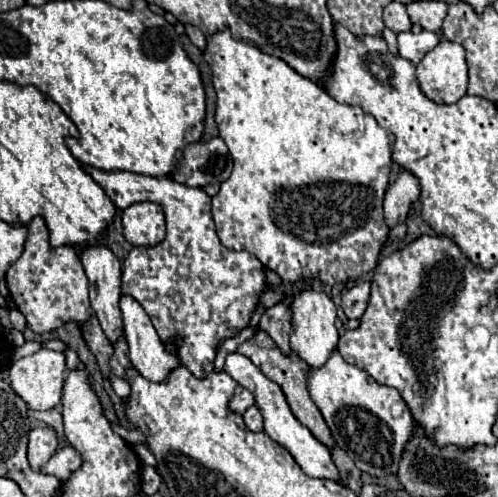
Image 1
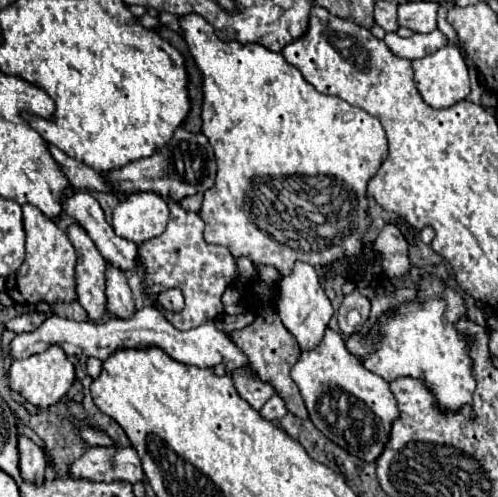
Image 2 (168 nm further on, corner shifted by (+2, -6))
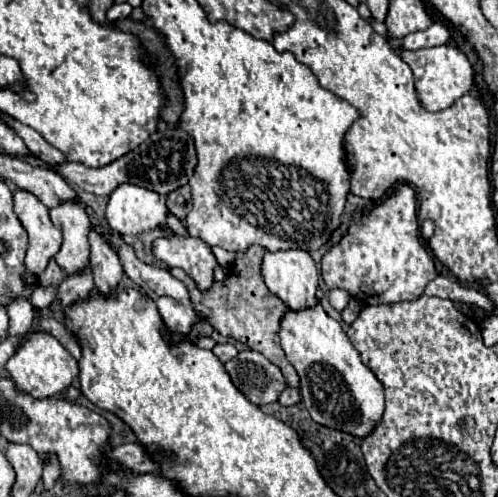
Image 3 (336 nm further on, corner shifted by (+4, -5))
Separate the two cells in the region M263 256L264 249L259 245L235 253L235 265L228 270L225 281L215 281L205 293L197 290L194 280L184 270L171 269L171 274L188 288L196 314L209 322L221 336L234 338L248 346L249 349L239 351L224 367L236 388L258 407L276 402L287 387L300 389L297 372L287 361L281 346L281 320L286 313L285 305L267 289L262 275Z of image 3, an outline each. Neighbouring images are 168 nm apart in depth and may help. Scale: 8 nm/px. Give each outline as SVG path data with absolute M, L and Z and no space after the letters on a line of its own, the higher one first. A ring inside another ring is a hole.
M259 245L250 246L245 252L235 253L235 265L233 265L231 270L228 270L228 276L226 276L225 281L223 283L215 281L213 286L205 293L197 290L194 285L194 280L192 280L190 276L187 276L187 273L185 273L184 270L171 269L171 274L173 274L175 278L181 280L186 288L188 288L191 304L197 315L209 322L221 336L234 338L239 343L242 342L243 344L246 344L249 349L263 354L269 362L272 362L272 364L280 368L289 388L300 389L300 381L297 372L287 361L285 352L281 346L281 320L283 320L283 316L285 316L286 313L285 305L282 305L282 302L278 301L277 297L273 297L273 294L270 294L267 289L262 275L263 256L264 249Z
M255 350L239 351L224 367L236 388L258 407L276 402L288 387L280 368Z

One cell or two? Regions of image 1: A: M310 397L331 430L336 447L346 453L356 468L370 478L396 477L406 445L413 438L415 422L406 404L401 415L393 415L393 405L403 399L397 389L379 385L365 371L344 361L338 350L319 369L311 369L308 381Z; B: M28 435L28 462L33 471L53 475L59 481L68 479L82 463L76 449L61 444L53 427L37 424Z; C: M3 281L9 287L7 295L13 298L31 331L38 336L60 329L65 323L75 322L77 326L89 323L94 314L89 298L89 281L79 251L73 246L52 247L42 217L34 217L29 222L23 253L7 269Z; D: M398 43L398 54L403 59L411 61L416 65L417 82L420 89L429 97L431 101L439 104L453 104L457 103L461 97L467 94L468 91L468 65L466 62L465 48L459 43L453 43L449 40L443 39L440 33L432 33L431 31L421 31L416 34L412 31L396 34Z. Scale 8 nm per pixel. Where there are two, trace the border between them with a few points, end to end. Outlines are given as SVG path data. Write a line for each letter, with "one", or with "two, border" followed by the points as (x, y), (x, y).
A: one
B: two, border (61, 444), (42, 465), (39, 469), (40, 471)
C: one
D: two, border (441, 37), (429, 52), (416, 66)

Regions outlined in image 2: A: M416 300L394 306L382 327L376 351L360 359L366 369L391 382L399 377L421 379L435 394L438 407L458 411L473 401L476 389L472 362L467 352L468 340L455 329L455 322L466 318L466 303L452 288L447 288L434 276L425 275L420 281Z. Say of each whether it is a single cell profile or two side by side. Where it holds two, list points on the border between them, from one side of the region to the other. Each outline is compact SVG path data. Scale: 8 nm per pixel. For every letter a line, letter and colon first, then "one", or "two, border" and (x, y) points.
A: one

